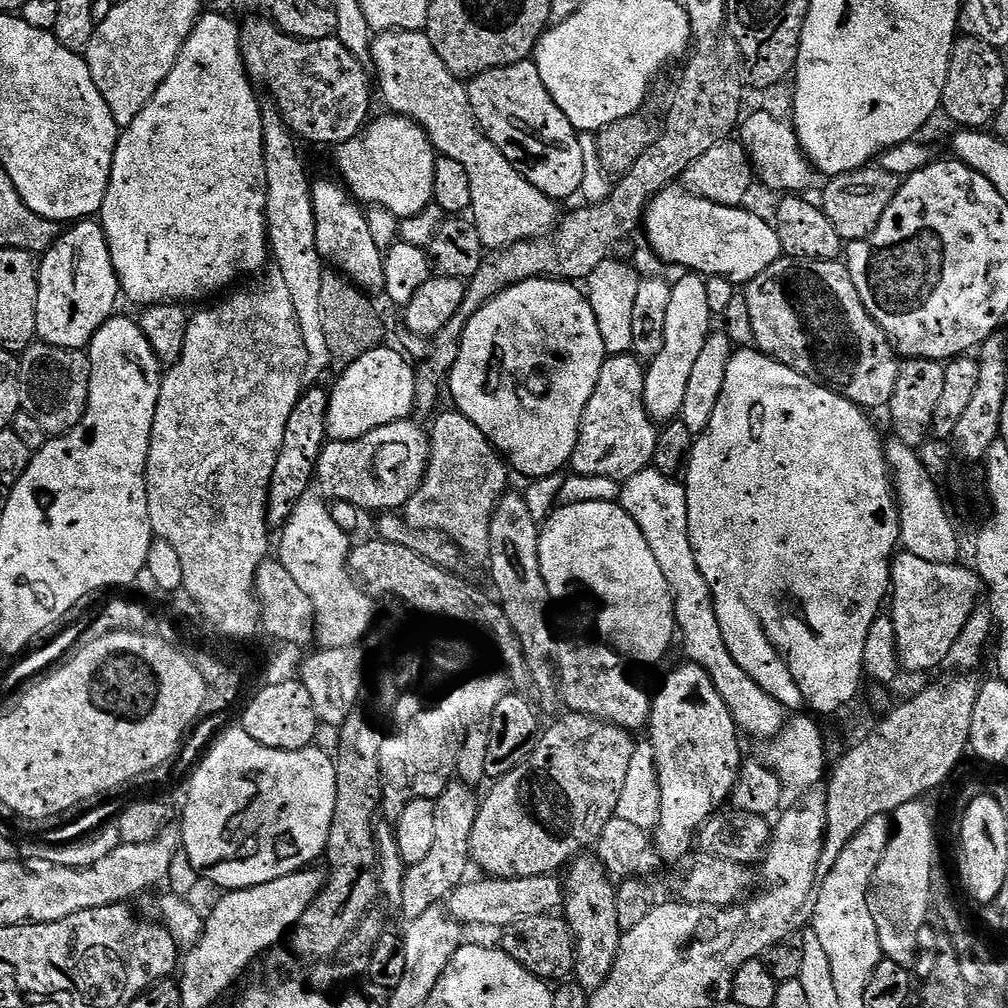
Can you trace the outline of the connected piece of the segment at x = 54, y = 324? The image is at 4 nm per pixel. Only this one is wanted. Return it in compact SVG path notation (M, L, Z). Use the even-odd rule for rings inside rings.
M89 218L65 228L39 261L36 334L45 344L84 350L96 331L112 319L117 311L116 299L121 299L122 293L99 223Z

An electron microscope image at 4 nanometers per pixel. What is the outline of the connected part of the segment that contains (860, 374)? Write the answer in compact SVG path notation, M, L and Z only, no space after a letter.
M779 258L773 262L765 263L759 272L755 273L747 281L748 288L744 292L746 302L749 303L750 319L753 326L754 344L759 351L765 352L768 356L775 356L784 364L790 364L798 372L805 373L815 378L819 383L837 391L845 396L847 400L853 400L855 404L860 405L865 410L872 408L883 409L890 402L894 394L894 382L898 382L898 370L900 369L900 360L898 353L889 340L887 334L874 322L874 318L866 310L862 298L858 298L858 286L854 286L854 278L850 278L847 263L840 260L794 260L791 258Z

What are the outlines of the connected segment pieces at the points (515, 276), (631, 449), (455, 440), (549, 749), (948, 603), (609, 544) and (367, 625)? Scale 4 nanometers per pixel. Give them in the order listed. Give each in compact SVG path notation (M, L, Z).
M724 34L701 48L704 48L701 52L693 51L687 57L688 65L676 84L676 93L672 96L664 129L659 129L656 140L646 150L646 154L642 154L642 158L630 166L625 176L613 183L611 196L597 204L585 203L584 208L574 209L569 216L561 215L550 234L533 236L531 240L518 240L505 248L493 248L485 255L482 266L478 266L478 270L474 270L466 282L458 314L454 314L454 318L450 318L450 322L446 322L446 326L442 326L442 330L431 337L430 355L415 365L414 402L417 413L431 417L437 411L440 388L442 392L442 385L458 358L460 340L470 318L474 318L482 306L486 306L510 286L527 280L555 278L569 282L587 281L588 275L603 260L613 255L612 247L619 240L626 239L635 228L637 231L641 227L649 200L661 188L679 181L685 170L702 154L706 154L706 150L718 146L737 131L742 120L741 100L746 89L738 42L733 36Z
M635 355L608 356L598 374L594 394L586 402L570 468L577 476L597 476L617 482L629 480L654 458L657 425L646 414L645 365Z
M455 410L442 412L431 421L433 424L432 428L430 427L428 469L418 490L404 505L402 515L411 527L442 531L456 541L461 552L469 557L483 557L490 546L490 518L496 510L496 504L510 488L508 484L510 468L504 457L496 451L492 441L484 437L482 430L478 430L478 426L470 422L470 418Z
M565 711L561 720L556 720L552 725L543 729L540 741L536 743L535 750L510 774L499 777L496 784L488 793L483 793L478 810L478 818L474 822L474 834L472 835L472 864L480 867L485 877L495 878L497 880L517 880L518 878L534 878L535 876L550 876L559 873L565 866L571 865L577 856L587 853L598 842L602 834L602 829L606 822L610 822L616 814L618 798L622 794L622 785L626 782L626 774L630 770L630 758L634 758L634 750L637 741L633 733L627 732L624 728L619 728L613 724L606 723L605 720L596 720L586 714Z
M903 550L895 553L890 615L896 631L896 655L905 669L928 672L939 664L943 665L950 654L950 646L954 646L958 634L962 634L962 626L966 626L981 603L982 581L971 567L963 568L962 565L960 562L926 562L926 558L918 558L918 554Z
M583 500L581 504L557 507L542 524L540 569L548 587L549 601L553 605L561 604L578 627L593 632L588 634L633 665L656 664L671 650L672 640L674 644L678 636L672 588L662 574L662 566L658 566L658 558L654 558L654 550L650 550L650 542L646 542L642 530L638 530L638 522L634 522L619 503Z
M320 494L303 496L298 506L294 506L294 514L290 514L279 536L278 559L282 566L286 566L286 570L290 570L294 582L298 582L302 590L306 590L306 598L310 598L314 606L319 647L350 648L359 645L359 640L371 628L373 631L374 600L360 587L348 568L350 536L342 530L342 526L338 526L338 522L334 522L329 501Z

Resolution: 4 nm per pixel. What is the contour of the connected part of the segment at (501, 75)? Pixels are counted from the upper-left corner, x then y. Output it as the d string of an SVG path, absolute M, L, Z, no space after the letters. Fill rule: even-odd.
M531 59L471 77L467 90L481 130L530 183L557 202L579 193L584 165L580 136L550 98L542 74Z

